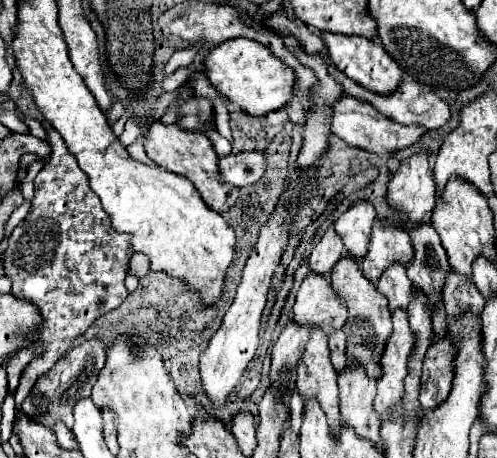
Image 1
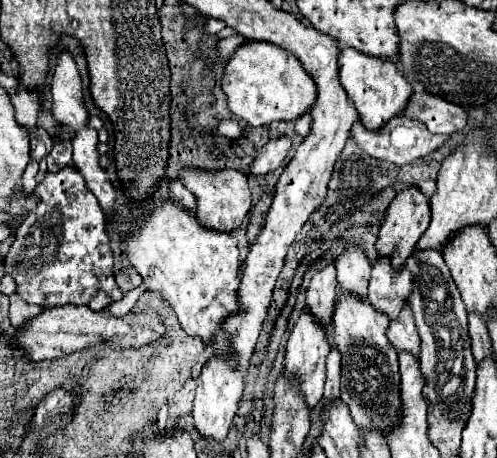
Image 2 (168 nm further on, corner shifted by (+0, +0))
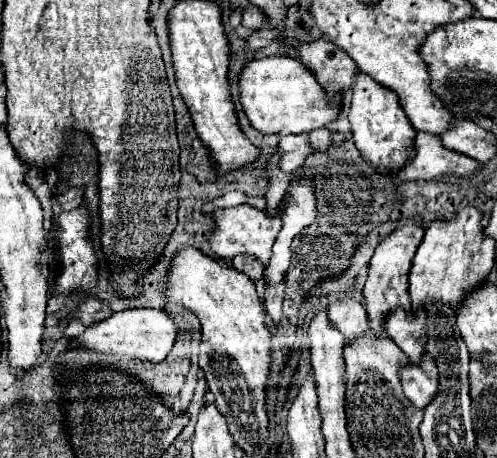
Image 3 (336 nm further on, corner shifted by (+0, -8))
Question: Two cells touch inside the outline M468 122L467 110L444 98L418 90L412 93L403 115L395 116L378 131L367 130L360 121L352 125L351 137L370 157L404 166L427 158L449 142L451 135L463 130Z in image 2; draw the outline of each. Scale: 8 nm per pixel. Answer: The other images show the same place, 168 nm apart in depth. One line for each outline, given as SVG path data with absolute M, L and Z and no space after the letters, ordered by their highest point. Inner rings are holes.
M421 90L412 93L403 116L421 121L432 134L446 137L462 131L468 122L465 108Z
M403 115L395 116L378 131L367 130L360 121L357 121L352 125L351 137L365 154L399 167L427 158L449 142L449 137L432 134L421 121Z

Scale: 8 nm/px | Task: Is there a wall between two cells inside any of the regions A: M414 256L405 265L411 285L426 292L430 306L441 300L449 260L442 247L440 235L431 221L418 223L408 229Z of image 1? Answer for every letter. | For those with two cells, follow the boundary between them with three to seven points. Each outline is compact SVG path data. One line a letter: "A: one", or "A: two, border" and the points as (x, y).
A: one

